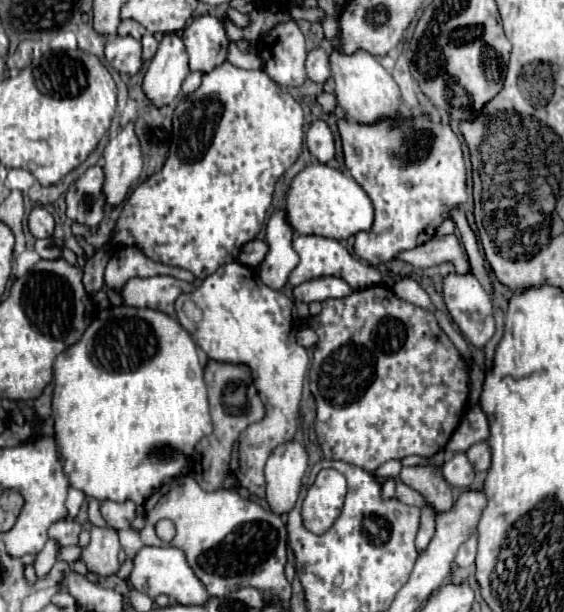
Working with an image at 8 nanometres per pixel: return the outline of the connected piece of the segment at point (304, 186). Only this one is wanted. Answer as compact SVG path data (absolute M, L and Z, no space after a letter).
M314 162L294 176L286 194L286 214L296 234L316 234L334 240L346 240L358 232L372 228L374 206L360 184L326 164Z

